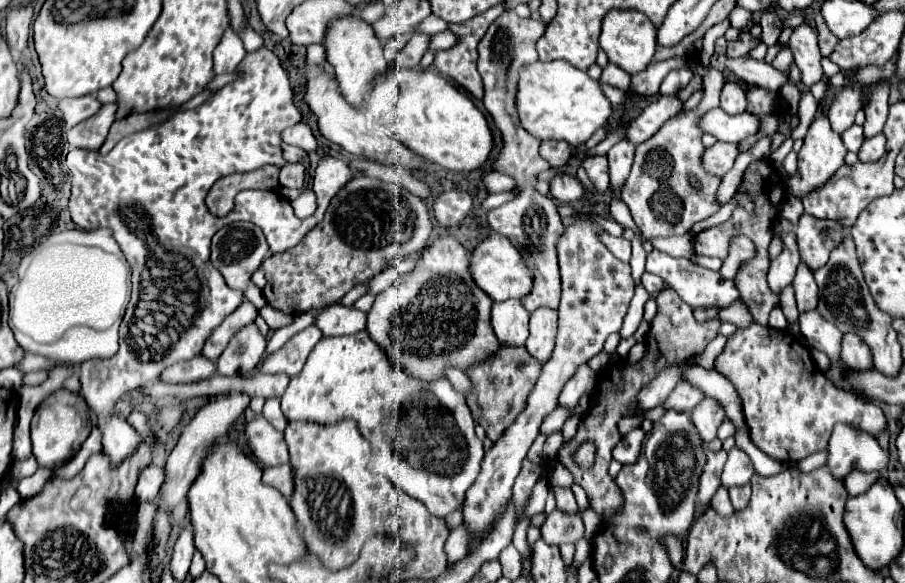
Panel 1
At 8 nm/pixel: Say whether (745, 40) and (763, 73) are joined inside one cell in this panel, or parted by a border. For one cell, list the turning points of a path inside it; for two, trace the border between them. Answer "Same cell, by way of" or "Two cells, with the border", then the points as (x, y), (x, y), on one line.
Two cells, with the border (727, 54), (731, 59), (738, 59), (748, 55)

